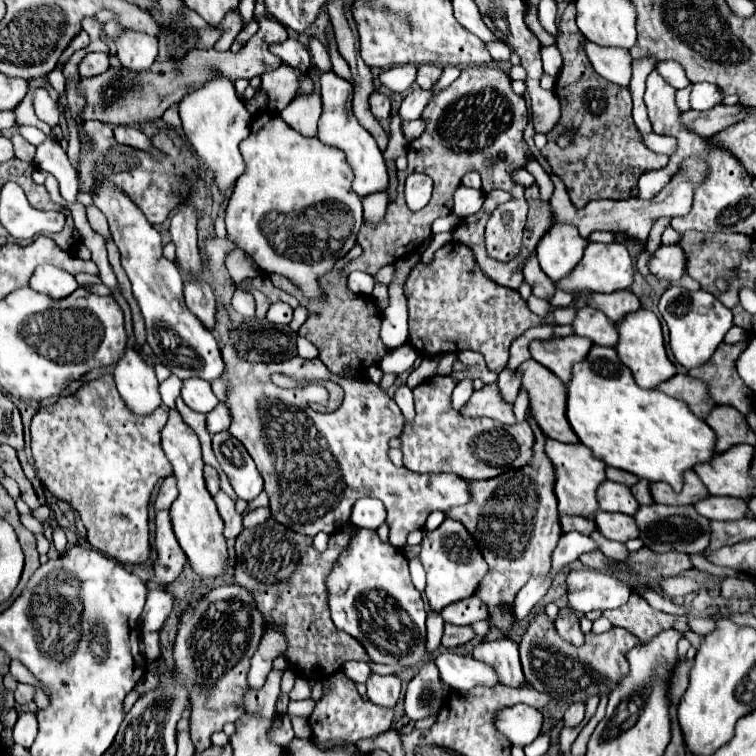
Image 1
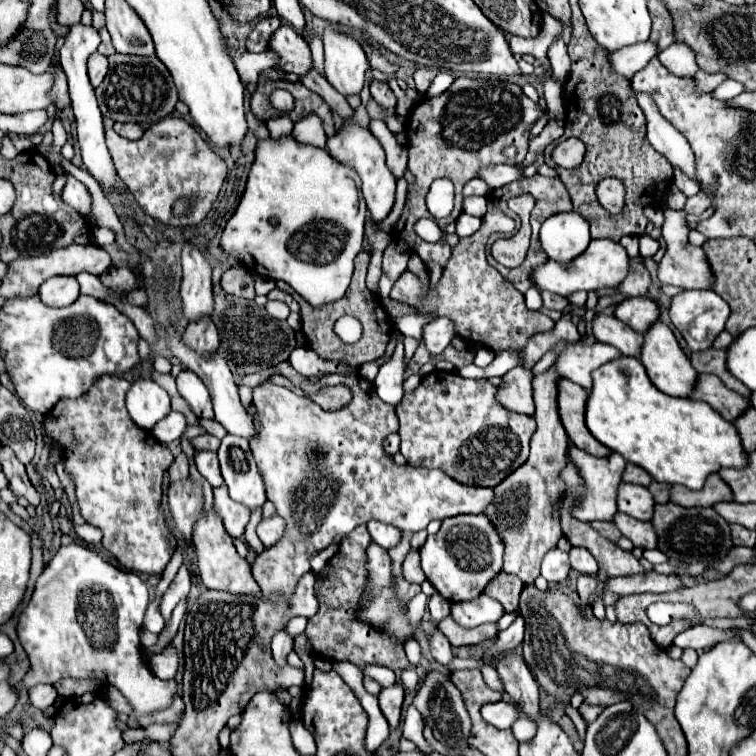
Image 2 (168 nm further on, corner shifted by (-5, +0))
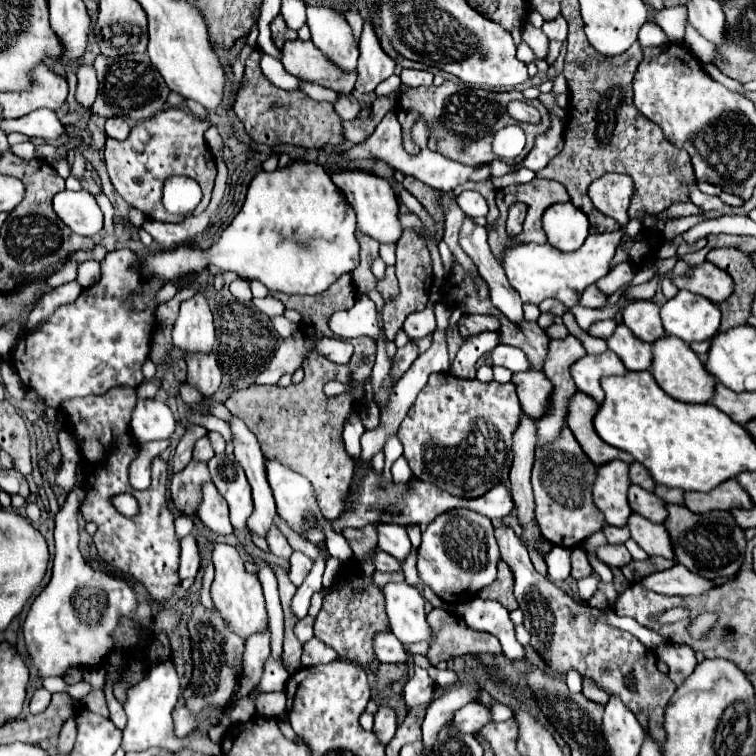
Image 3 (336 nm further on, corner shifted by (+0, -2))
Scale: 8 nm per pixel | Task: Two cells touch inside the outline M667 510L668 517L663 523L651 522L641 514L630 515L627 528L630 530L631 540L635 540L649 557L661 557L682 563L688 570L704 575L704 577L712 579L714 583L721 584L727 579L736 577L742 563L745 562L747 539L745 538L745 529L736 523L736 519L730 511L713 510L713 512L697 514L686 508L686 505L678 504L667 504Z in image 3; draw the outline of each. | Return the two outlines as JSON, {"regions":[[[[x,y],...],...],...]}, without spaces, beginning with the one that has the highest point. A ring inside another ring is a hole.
{"regions":[[[[667,504],[666,526],[675,552],[675,562],[682,563],[695,574],[704,575],[714,583],[721,584],[736,577],[745,562],[747,539],[745,529],[736,523],[730,511],[705,512],[697,514],[686,505]]],[[[633,513],[628,520],[627,528],[630,530],[631,540],[635,540],[637,544],[645,550],[649,557],[661,557],[670,561],[675,561],[675,552],[671,543],[670,534],[664,523],[651,522],[648,518],[644,518],[641,514]]]]}

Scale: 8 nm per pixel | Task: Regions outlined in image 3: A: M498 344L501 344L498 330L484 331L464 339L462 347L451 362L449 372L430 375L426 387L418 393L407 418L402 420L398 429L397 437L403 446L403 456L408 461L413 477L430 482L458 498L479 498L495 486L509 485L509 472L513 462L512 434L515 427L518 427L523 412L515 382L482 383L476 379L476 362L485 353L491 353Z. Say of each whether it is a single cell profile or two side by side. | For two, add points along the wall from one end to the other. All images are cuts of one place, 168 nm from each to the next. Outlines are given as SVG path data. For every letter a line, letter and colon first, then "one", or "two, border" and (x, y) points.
A: two, border (449, 372), (459, 377), (475, 379)

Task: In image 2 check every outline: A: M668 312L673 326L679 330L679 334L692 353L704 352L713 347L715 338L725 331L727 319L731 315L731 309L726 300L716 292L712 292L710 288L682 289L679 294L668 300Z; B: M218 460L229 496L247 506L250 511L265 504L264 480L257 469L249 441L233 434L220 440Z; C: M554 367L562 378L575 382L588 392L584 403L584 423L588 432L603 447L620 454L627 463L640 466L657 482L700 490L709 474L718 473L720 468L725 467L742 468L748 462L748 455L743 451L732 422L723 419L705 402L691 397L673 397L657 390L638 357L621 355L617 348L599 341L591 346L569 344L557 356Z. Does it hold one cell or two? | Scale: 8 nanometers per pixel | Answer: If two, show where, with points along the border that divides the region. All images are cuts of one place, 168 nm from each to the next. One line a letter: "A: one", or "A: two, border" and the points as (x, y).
A: one
B: one
C: two, border (620, 355), (599, 365), (590, 374), (591, 387), (589, 392)

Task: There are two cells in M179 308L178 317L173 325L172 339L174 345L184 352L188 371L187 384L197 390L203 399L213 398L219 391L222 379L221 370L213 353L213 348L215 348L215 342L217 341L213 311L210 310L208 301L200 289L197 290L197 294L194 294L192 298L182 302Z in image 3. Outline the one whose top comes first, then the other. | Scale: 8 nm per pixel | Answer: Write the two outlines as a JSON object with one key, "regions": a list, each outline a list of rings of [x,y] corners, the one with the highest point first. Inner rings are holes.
{"regions":[[[[198,289],[197,294],[182,302],[179,308],[172,330],[174,345],[184,355],[213,353],[217,341],[213,311],[202,290]]],[[[186,354],[187,384],[202,395],[203,399],[215,396],[221,386],[222,374],[215,354]]]]}

